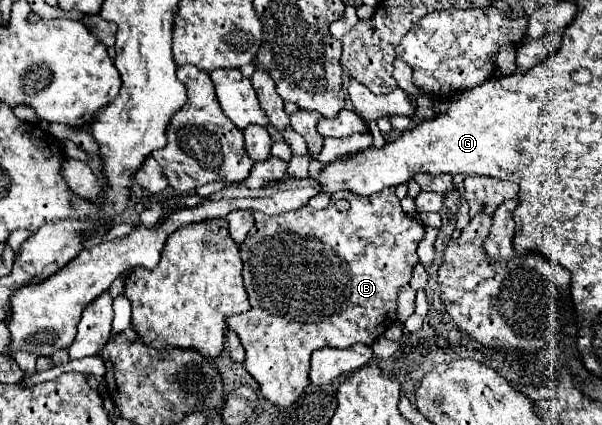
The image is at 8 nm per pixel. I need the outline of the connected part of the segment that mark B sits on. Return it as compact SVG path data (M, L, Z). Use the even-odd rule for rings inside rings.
M383 189L383 191L367 195L367 197L355 195L351 191L339 191L339 193L333 193L331 203L325 209L319 209L319 211L315 211L307 205L307 207L301 207L297 211L285 211L285 213L279 213L279 215L265 215L261 211L251 209L251 215L255 217L255 227L251 229L247 239L239 245L241 247L241 259L243 259L243 281L245 281L245 289L247 289L247 295L249 295L251 309L247 313L227 317L227 327L239 335L241 345L245 347L245 369L255 377L255 381L259 383L263 395L279 407L289 407L291 403L295 403L301 397L301 393L309 385L309 357L315 349L321 349L321 347L345 349L345 347L351 347L355 343L371 345L377 337L381 337L397 321L397 295L399 295L401 287L409 285L413 269L419 263L417 245L423 239L425 229L423 229L421 223L417 223L411 215L407 215L401 209L401 203L395 195L395 189ZM339 199L349 201L347 211L337 209L335 203Z

